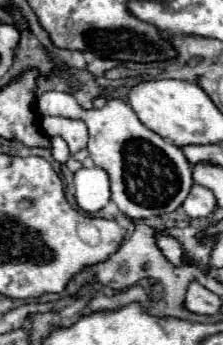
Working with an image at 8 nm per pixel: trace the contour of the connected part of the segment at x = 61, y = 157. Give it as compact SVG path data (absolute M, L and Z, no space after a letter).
M60 137L52 139L52 155L58 163L66 163L70 159L70 151L68 151L68 145L64 139L60 139Z

